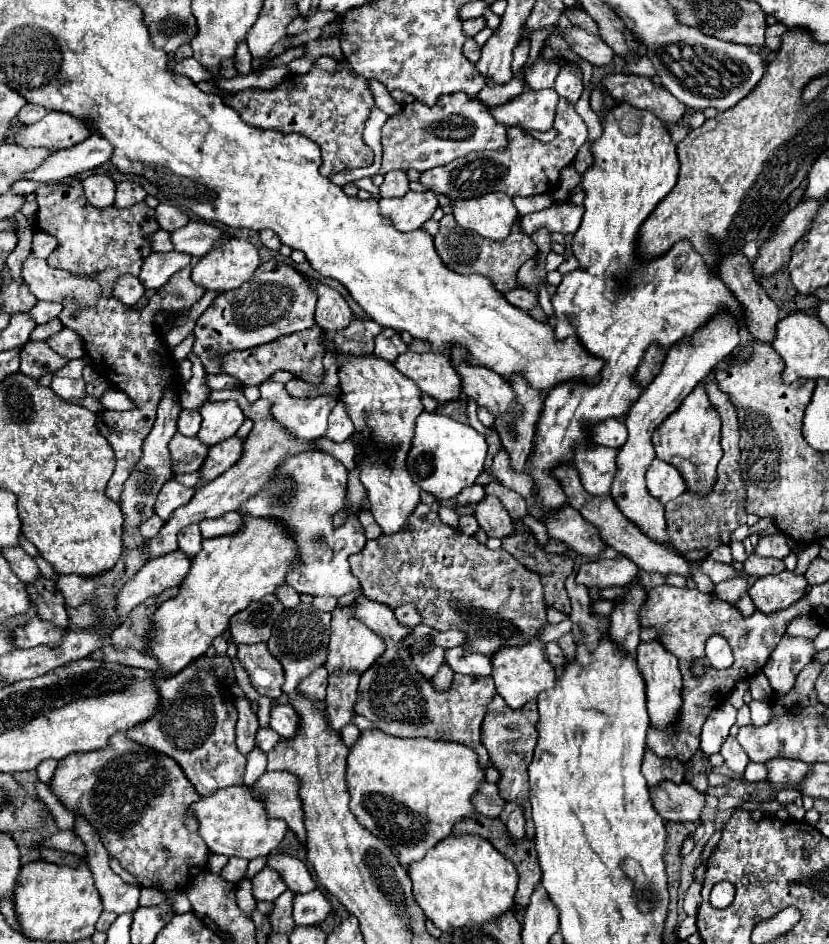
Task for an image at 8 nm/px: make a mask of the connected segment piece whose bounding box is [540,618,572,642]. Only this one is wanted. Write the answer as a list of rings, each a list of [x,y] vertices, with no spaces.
[[[569,618],[558,624],[548,624],[548,626],[542,630],[540,640],[542,640],[542,642],[550,642],[550,640],[554,640],[554,638],[562,637],[564,634],[570,632],[571,629],[572,622]]]

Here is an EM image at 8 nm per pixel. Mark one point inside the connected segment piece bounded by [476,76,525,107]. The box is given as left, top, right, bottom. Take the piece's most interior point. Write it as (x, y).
(494, 96)

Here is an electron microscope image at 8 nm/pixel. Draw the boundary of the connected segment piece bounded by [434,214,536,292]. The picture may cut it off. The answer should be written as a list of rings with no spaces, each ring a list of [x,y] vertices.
[[[446,214],[440,220],[440,232],[434,236],[434,246],[436,246],[436,252],[440,254],[442,262],[452,272],[458,272],[458,274],[482,274],[482,276],[492,280],[492,284],[496,286],[498,292],[506,292],[506,290],[516,288],[516,272],[518,272],[518,268],[528,258],[532,258],[536,254],[536,244],[532,242],[530,236],[520,232],[518,224],[514,226],[514,230],[510,232],[510,236],[506,240],[492,242],[492,240],[486,240],[486,238],[470,232],[470,230],[460,228],[454,222],[452,214]]]

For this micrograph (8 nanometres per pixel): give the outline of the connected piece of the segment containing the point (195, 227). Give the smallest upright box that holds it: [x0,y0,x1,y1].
[172,222,230,256]

